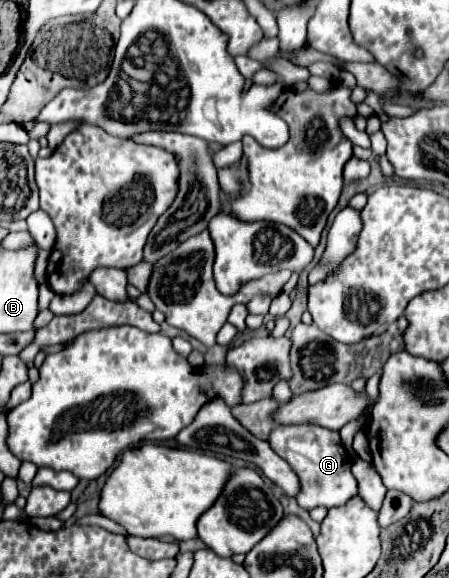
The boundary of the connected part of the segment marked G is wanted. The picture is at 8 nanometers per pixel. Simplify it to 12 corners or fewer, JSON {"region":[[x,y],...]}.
{"region":[[276,426],[268,438],[300,480],[304,510],[358,494],[340,434]]}

